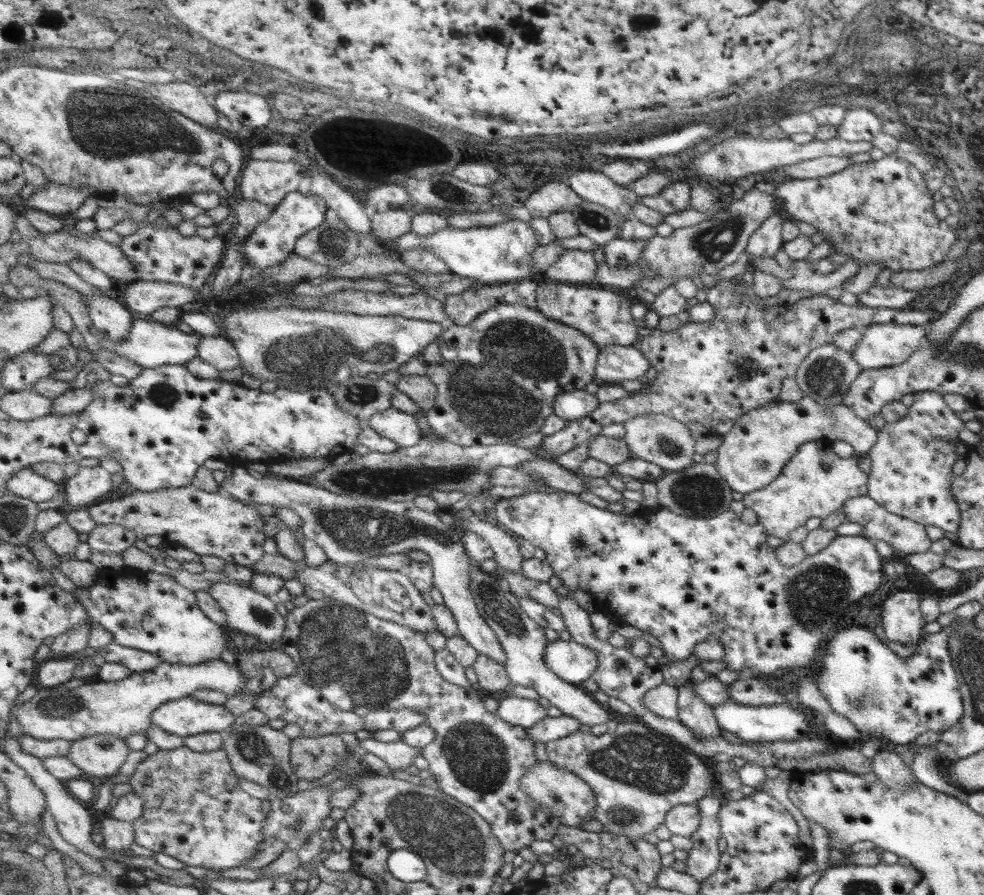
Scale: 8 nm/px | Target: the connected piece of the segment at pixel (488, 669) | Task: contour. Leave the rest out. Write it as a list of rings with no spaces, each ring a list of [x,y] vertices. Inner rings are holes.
[[[481,654],[474,668],[478,674],[478,687],[484,693],[505,691],[511,682],[506,666],[492,656]]]

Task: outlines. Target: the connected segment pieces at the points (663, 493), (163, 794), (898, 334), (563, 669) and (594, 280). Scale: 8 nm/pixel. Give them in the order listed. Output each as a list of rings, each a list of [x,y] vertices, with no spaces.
[[[695,463],[681,471],[668,472],[656,482],[659,490],[659,504],[673,512],[691,518],[712,518],[730,508],[732,489],[716,470],[716,465]]]
[[[188,746],[177,750],[160,749],[137,766],[129,784],[132,793],[140,796],[146,804],[144,815],[133,822],[136,843],[155,853],[165,853],[193,867],[223,871],[246,864],[268,838],[264,836],[264,827],[271,818],[272,802],[254,797],[243,788],[224,748],[215,752],[194,752]]]
[[[869,324],[852,358],[862,371],[897,366],[918,350],[925,336],[926,328],[920,324]]]
[[[562,638],[546,645],[546,662],[560,678],[581,685],[594,678],[600,668],[600,652],[594,652],[586,644]]]
[[[564,250],[559,262],[547,272],[547,280],[570,285],[598,286],[599,264],[593,252]]]

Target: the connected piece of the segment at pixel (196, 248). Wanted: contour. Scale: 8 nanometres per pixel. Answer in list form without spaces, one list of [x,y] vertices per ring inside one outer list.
[[[157,223],[146,224],[129,236],[123,236],[122,248],[126,257],[135,265],[139,281],[161,281],[182,284],[188,288],[202,290],[213,280],[220,266],[224,263],[228,244],[217,234],[211,240],[202,236],[184,236],[178,229],[160,228]]]

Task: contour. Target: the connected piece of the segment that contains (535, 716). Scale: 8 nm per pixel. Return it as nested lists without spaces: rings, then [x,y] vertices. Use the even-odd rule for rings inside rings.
[[[517,696],[507,697],[500,703],[498,714],[503,720],[515,726],[536,727],[548,717],[548,709],[537,700]]]

